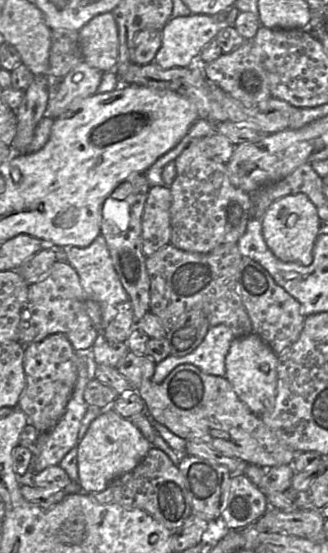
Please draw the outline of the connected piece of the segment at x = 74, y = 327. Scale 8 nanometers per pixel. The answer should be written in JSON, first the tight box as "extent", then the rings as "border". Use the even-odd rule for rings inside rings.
{"extent":[18,260,100,351],"border":[[[57,260],[40,281],[28,287],[18,330],[19,342],[25,346],[51,334],[61,333],[68,338],[75,351],[91,350],[100,338],[100,333],[86,312],[85,300],[77,272],[65,260]]]}

